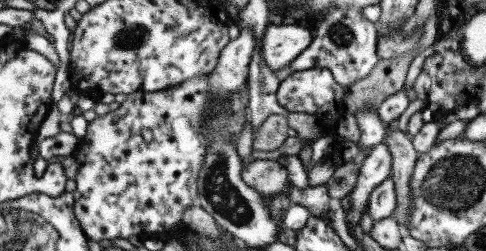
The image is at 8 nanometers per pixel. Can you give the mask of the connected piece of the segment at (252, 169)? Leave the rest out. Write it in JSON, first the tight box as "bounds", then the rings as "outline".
{"bounds":[241,159,287,196],"outline":[[[255,159],[241,170],[241,179],[263,196],[279,194],[286,186],[287,169],[277,160]]]}

